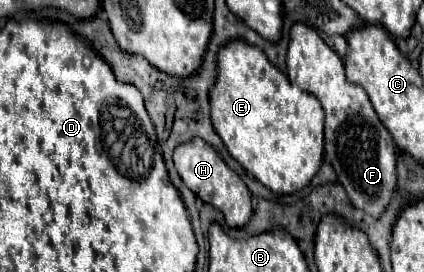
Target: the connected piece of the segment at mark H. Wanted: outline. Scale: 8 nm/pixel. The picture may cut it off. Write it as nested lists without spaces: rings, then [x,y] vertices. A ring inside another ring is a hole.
[[[189,140],[189,144],[181,144],[181,148],[175,148],[173,152],[173,162],[183,178],[183,182],[207,204],[219,208],[225,214],[225,220],[233,228],[243,228],[251,214],[253,214],[253,204],[251,204],[251,194],[245,182],[225,164],[225,160],[217,154],[217,150],[205,140]]]

